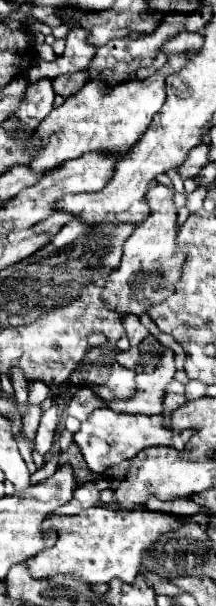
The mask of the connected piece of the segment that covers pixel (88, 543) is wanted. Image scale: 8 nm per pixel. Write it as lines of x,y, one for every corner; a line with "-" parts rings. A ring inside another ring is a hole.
99,505
91,507
79,515
49,515
43,521
43,529
57,531
57,543
51,549
43,549
39,555
27,561
31,575
35,579
51,579
55,575
75,575
87,583
109,583
111,579
121,579
131,583
139,569
145,553
157,541
157,537
177,531
185,525
185,517
151,511
151,509
135,509
127,511
123,507

